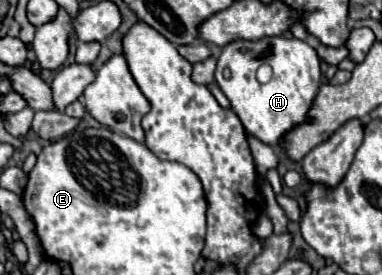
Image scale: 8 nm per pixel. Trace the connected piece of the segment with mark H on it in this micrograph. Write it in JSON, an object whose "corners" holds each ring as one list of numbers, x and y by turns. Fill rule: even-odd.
{"corners":[[264,37,260,41,238,39,222,49,216,67,216,81,230,99,244,129,266,145,278,145,280,137,292,129,292,125,308,121,308,105,312,105,318,87,322,85,320,57,306,41,294,37],[260,63,270,63,274,69,274,75,266,85,256,79],[226,71,228,77,224,75]]}

